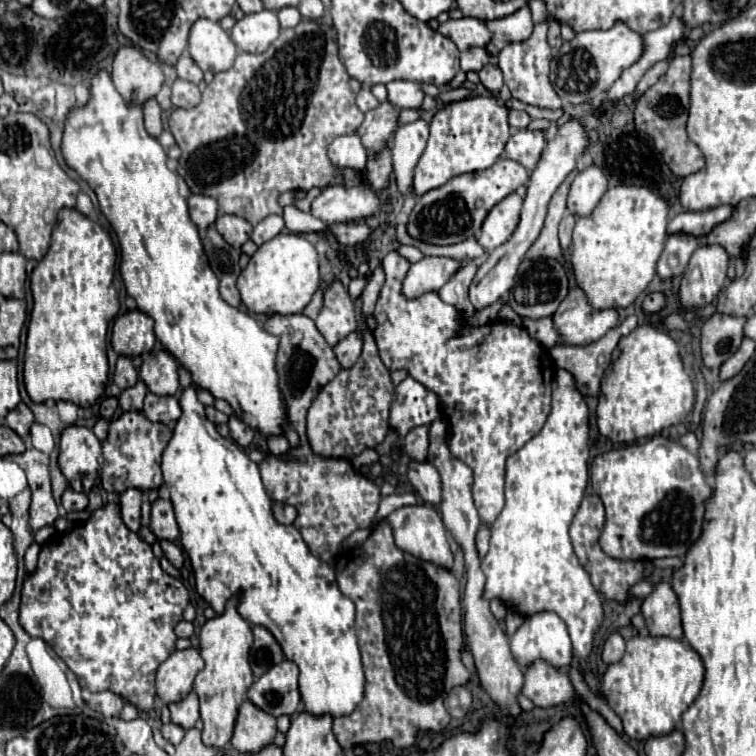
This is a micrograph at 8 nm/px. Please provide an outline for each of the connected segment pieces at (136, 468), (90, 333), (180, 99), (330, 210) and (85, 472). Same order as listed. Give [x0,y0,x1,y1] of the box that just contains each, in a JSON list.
[[101,411,173,493],[25,209,119,407],[171,79,201,109],[311,185,379,225],[59,425,101,493]]

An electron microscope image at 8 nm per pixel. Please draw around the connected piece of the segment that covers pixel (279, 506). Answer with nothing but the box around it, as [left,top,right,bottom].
[273,503,297,525]

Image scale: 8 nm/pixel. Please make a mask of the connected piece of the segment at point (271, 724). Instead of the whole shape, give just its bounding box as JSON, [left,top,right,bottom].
[231,701,277,755]

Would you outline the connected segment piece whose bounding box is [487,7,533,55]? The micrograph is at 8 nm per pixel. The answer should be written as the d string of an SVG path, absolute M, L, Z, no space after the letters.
M521 7L519 11L515 11L509 17L495 19L495 21L487 23L487 27L495 33L495 39L491 41L491 47L487 47L487 53L495 55L495 53L501 51L501 47L505 43L525 41L525 39L531 37L531 33L533 33L531 11L529 11L529 7Z

